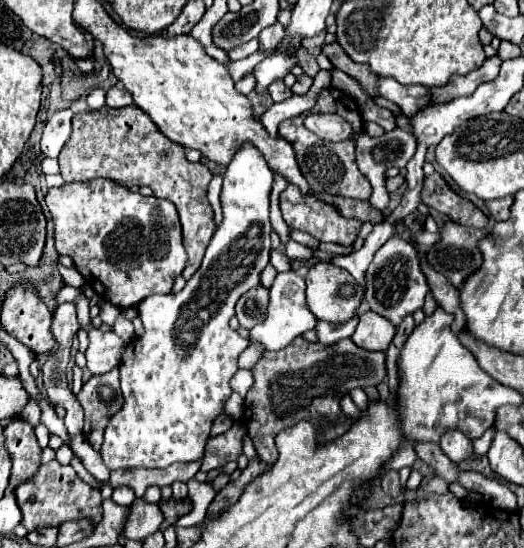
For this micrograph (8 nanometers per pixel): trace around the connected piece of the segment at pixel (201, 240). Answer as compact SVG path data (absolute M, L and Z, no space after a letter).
M103 106L101 110L85 110L73 116L73 134L67 140L67 144L63 146L61 154L59 154L59 166L61 166L61 176L65 178L65 182L85 182L85 180L93 180L93 178L109 178L115 180L117 184L123 184L127 188L131 186L151 186L157 198L167 198L177 206L179 218L181 218L181 226L183 226L183 244L185 250L189 254L189 262L183 270L183 278L189 280L195 270L199 268L205 248L213 236L215 224L213 224L213 210L211 204L207 200L207 184L211 182L211 172L205 164L201 162L189 162L185 158L185 148L179 144L171 144L171 140L167 140L157 128L155 124L151 124L149 116L141 112L141 108L137 106L125 106L125 108L107 108Z

